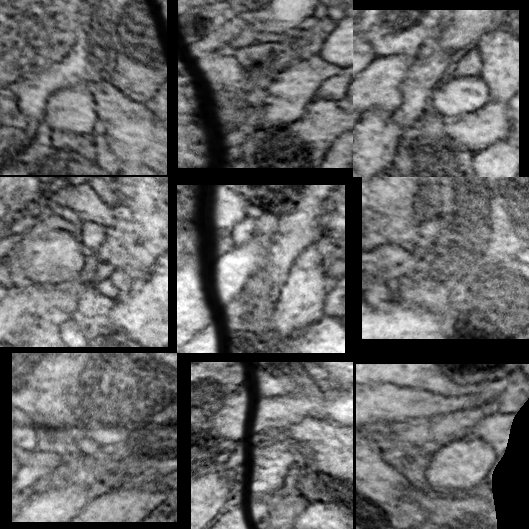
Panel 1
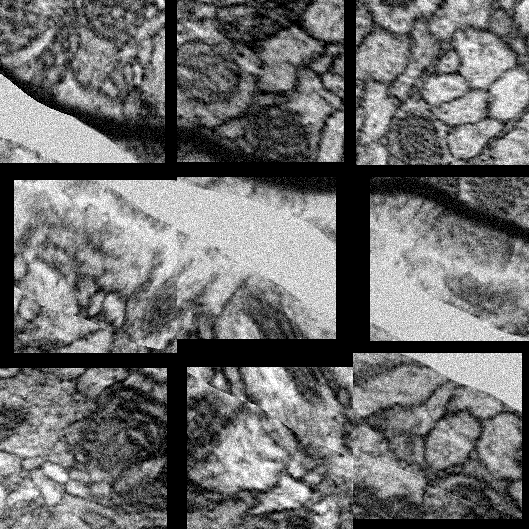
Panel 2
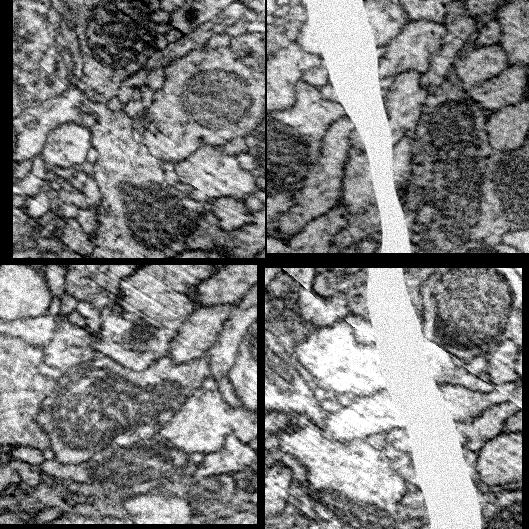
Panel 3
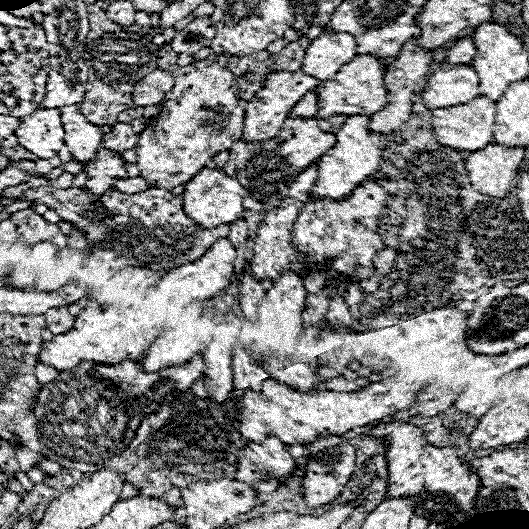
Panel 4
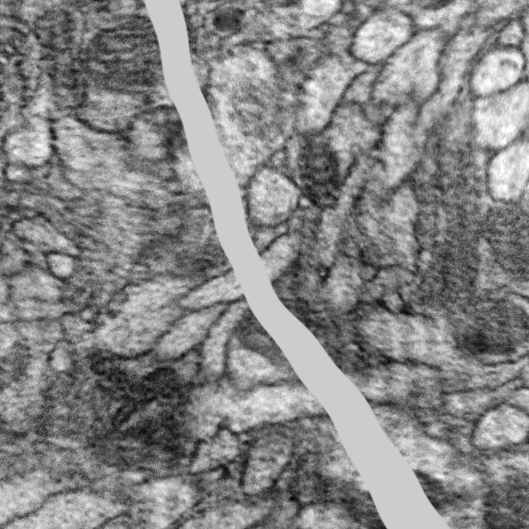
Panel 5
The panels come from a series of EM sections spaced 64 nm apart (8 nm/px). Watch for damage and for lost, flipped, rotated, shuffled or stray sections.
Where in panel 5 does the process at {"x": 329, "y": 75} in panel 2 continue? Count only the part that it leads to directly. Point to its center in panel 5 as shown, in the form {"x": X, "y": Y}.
{"x": 378, "y": 116}

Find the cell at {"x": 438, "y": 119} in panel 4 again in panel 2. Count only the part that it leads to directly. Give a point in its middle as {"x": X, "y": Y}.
{"x": 470, "y": 110}

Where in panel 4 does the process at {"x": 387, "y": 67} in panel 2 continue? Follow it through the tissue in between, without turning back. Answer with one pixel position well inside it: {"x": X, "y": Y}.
{"x": 354, "y": 91}

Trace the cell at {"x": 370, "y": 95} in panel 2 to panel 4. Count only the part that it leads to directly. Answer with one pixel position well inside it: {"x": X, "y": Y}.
{"x": 356, "y": 156}

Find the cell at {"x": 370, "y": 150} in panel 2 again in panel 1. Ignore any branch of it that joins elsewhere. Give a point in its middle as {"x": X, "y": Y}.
{"x": 379, "y": 198}

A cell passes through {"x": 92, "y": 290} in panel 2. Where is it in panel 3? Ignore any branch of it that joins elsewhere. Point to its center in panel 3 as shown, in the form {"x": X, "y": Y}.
{"x": 56, "y": 274}

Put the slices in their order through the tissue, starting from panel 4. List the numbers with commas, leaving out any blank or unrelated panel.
4, 5, 1, 3, 2

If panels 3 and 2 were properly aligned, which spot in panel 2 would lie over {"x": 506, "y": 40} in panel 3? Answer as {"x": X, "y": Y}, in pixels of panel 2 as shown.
{"x": 464, "y": 70}

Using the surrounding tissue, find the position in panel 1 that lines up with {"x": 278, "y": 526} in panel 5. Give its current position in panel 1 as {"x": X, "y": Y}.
{"x": 286, "y": 522}

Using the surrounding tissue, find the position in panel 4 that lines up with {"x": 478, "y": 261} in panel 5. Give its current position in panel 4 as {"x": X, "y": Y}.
{"x": 459, "y": 258}

